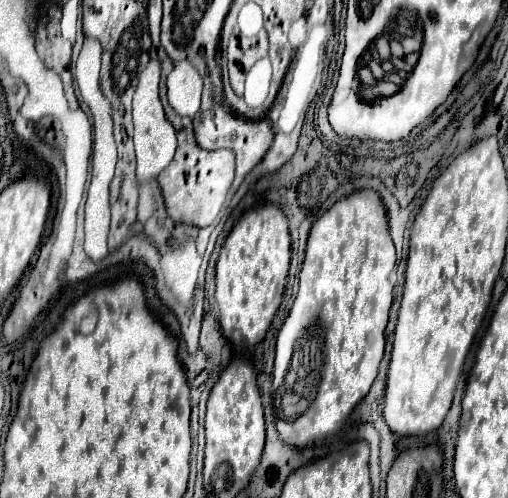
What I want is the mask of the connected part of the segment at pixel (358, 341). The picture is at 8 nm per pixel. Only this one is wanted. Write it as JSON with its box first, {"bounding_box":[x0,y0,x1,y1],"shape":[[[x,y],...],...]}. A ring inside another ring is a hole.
{"bounding_box":[273,190,395,448],"shape":[[[361,190],[335,202],[313,224],[299,274],[299,292],[277,336],[273,370],[277,430],[289,446],[303,448],[317,436],[339,432],[359,400],[369,392],[385,352],[385,326],[393,302],[393,284],[389,280],[393,268],[395,246],[389,236],[387,214],[381,198],[373,190]]]}

